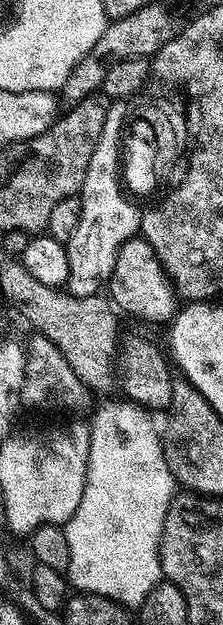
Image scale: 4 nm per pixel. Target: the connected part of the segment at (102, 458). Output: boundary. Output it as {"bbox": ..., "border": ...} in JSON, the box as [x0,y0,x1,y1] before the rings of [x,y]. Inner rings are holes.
{"bbox":[64,405,176,609],"border":[[[125,405],[118,407],[115,411],[98,411],[94,419],[89,420],[90,425],[90,456],[88,457],[88,473],[86,474],[86,484],[84,485],[84,497],[80,497],[80,505],[76,505],[76,513],[64,525],[66,536],[68,537],[68,553],[70,554],[70,564],[65,574],[71,588],[87,595],[99,595],[108,597],[112,601],[121,603],[127,609],[141,608],[142,602],[152,593],[152,589],[163,578],[160,557],[158,556],[158,546],[162,540],[162,530],[164,529],[164,517],[168,513],[170,503],[176,494],[176,484],[174,474],[170,472],[170,466],[166,460],[166,455],[162,452],[162,439],[160,431],[154,428],[154,423],[149,414],[137,405]]]}

